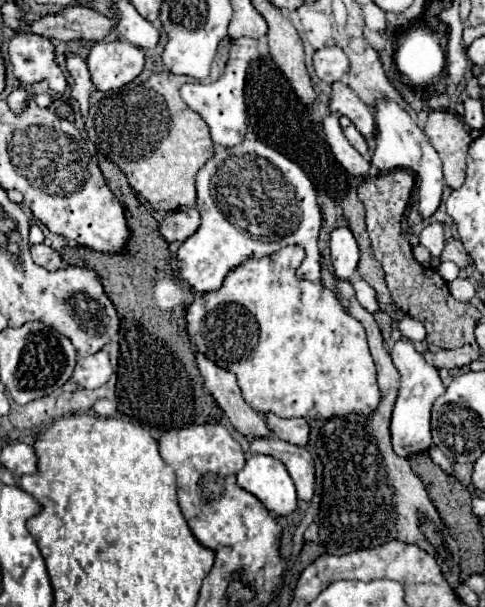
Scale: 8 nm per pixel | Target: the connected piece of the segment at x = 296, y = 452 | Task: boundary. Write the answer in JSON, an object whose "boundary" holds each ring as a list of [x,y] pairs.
{"boundary":[[[263,436],[263,438],[253,438],[249,442],[253,454],[269,454],[285,464],[289,470],[299,500],[309,502],[313,498],[313,486],[315,486],[315,468],[313,468],[313,458],[303,446],[293,446],[289,442],[283,442],[275,436]]]}

